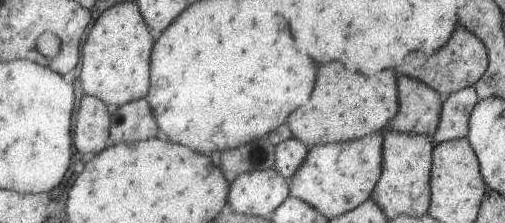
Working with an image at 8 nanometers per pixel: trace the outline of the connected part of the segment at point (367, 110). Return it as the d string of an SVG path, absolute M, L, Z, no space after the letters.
M339 61L323 65L319 69L319 81L317 81L311 101L288 117L287 123L290 125L294 137L304 141L312 148L319 144L341 143L364 138L385 129L390 119L393 119L398 113L398 86L395 75L397 73L394 70L385 69L383 73L375 73L375 75L367 77L363 73L351 73Z

